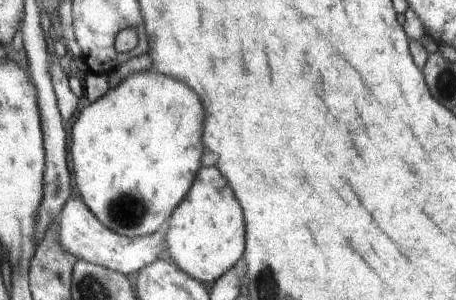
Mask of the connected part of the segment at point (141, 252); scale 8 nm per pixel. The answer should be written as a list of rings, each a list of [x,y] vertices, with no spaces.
[[[78,194],[67,202],[60,218],[60,224],[61,241],[68,252],[92,264],[123,272],[126,276],[139,273],[143,268],[151,266],[155,260],[167,257],[165,231],[134,238],[122,236],[105,226]]]

